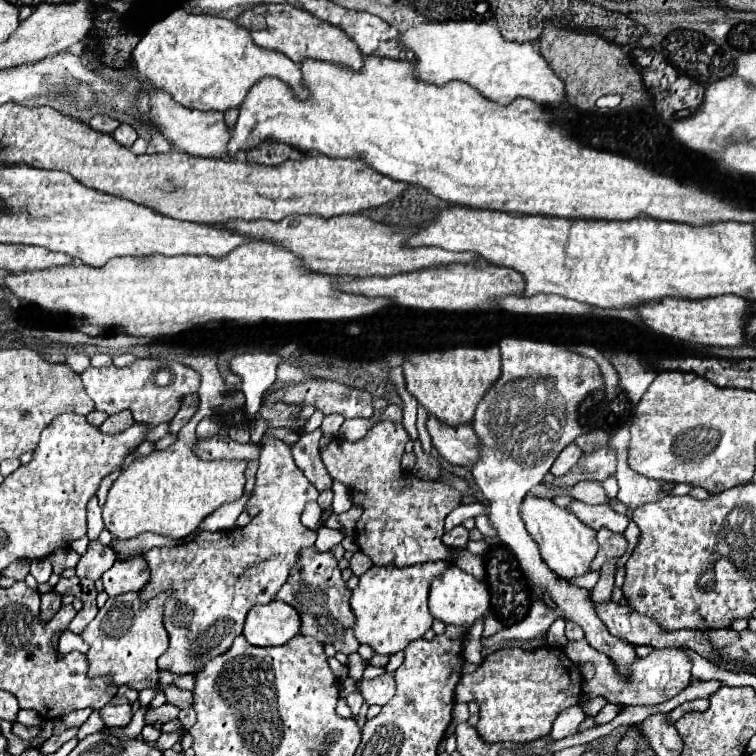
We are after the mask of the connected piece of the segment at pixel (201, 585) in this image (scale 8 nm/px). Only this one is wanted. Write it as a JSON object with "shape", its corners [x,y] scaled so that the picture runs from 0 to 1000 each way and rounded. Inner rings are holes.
{"shape":[[[349,574],[344,579],[344,593],[347,603],[339,624],[339,643],[328,661],[328,672],[339,669],[344,677],[328,696],[283,706],[286,714],[267,714],[265,709],[262,717],[257,712],[249,720],[201,725],[190,733],[196,751],[201,746],[201,765],[198,772],[185,780],[188,794],[225,780],[217,802],[217,828],[225,841],[225,857],[209,870],[212,886],[235,894],[257,892],[272,873],[302,862],[310,844],[320,839],[325,810],[339,799],[360,796],[394,741],[394,730],[415,722],[418,704],[399,696],[397,680],[405,664],[421,659],[421,648],[389,614],[386,595],[373,582]],[[259,849],[265,849],[265,857],[257,854]],[[267,852],[278,857],[265,862]]]}

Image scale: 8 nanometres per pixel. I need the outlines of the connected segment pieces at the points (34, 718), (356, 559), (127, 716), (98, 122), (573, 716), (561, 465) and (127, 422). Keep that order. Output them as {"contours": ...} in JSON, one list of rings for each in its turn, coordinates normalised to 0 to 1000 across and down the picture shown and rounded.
{"contours":[[[[26,938],[22,954],[33,960],[52,960],[54,955],[53,946],[45,939]]],[[[468,730],[466,741],[463,741],[463,751],[471,762],[479,762],[489,749],[492,749],[492,743],[487,741],[487,735],[481,735],[479,730]]],[[[151,921],[135,939],[135,952],[143,963],[167,963],[175,952],[175,931],[169,926],[161,926],[159,921]]],[[[127,151],[119,161],[119,169],[124,169],[124,172],[130,172],[130,175],[140,175],[140,177],[148,177],[153,169],[156,169],[156,159],[151,159],[151,156],[146,156],[146,153],[138,153],[138,151]]],[[[757,934],[757,937],[749,937],[746,942],[741,942],[741,947],[735,950],[733,955],[733,963],[728,968],[728,974],[733,979],[743,979],[754,971],[762,971],[765,968],[765,960],[772,955],[772,942],[767,939],[767,934]]],[[[757,585],[751,593],[746,593],[741,598],[741,603],[735,606],[735,611],[728,619],[728,627],[730,630],[746,630],[754,622],[754,616],[759,616],[767,608],[767,603],[770,603],[770,595]]],[[[164,542],[164,545],[143,550],[138,556],[138,561],[132,563],[132,571],[138,571],[138,574],[156,574],[156,571],[164,571],[167,566],[172,566],[175,561],[177,561],[175,548],[169,542]]]]}

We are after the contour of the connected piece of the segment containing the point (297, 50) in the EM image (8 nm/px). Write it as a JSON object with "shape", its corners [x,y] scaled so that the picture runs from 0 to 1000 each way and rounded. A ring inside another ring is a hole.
{"shape":[[[384,5],[336,8],[333,13],[323,16],[315,24],[315,32],[333,42],[339,61],[373,69],[376,74],[381,74],[392,85],[397,85],[405,77],[413,77],[413,79],[450,85],[450,87],[458,87],[458,90],[471,93],[471,95],[481,85],[476,63],[466,56],[466,50],[455,40],[450,40],[447,34],[437,34],[434,29],[413,21],[410,16],[397,13],[392,8],[384,8]]]}

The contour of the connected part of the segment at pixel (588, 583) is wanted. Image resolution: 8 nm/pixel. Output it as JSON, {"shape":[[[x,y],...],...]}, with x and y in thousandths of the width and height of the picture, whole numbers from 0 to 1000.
{"shape":[[[791,754],[780,755],[771,762],[761,763],[755,767],[749,767],[749,770],[754,770],[754,772],[782,780],[791,770],[792,762],[794,758],[791,757]]]}

